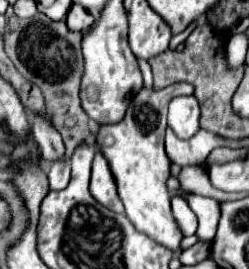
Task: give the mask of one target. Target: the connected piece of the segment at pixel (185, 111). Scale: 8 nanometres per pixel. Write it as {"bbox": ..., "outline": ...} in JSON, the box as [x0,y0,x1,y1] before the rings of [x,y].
{"bbox":[169,97,199,139],"outline":[[[177,97],[169,105],[169,127],[175,131],[179,139],[189,139],[199,123],[197,123],[197,99],[191,97]]]}

